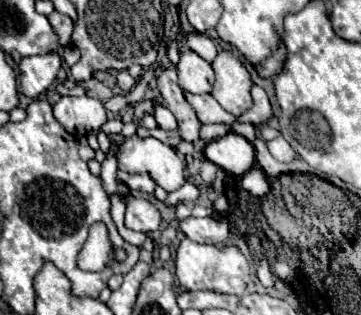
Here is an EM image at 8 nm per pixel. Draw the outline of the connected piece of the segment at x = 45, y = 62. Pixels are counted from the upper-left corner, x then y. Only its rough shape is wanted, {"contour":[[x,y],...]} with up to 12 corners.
{"contour":[[56,52],[18,64],[20,92],[42,98],[62,66]]}

